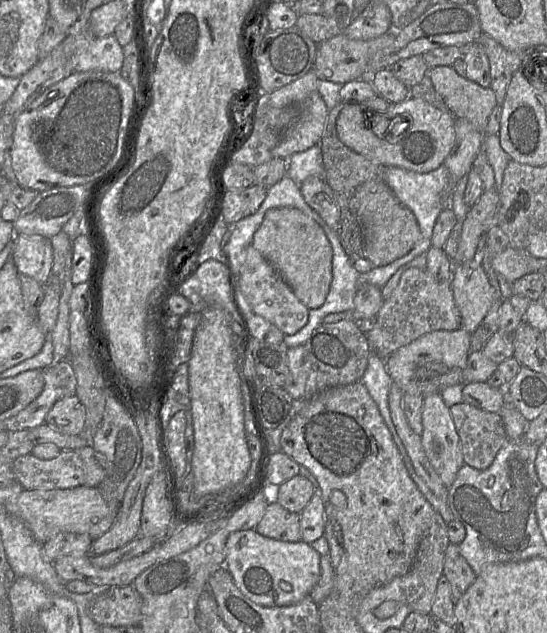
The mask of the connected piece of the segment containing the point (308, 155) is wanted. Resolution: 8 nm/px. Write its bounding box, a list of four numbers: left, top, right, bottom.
[286,142,325,185]

